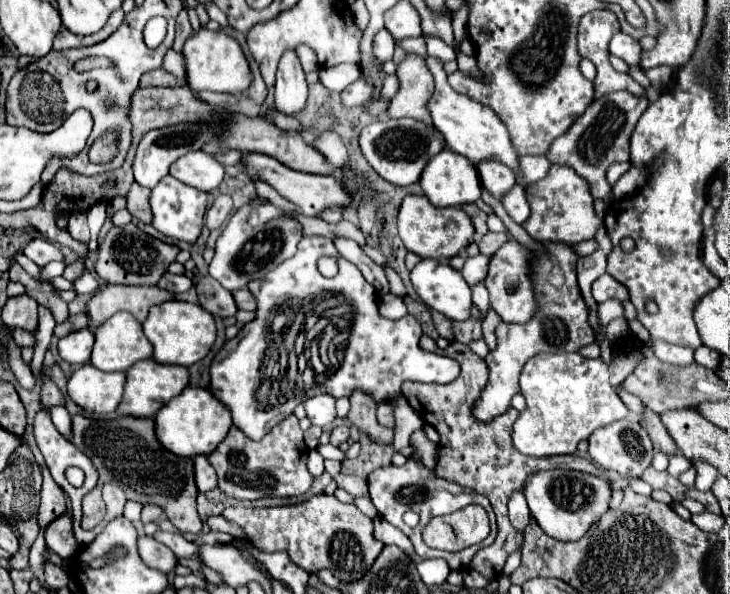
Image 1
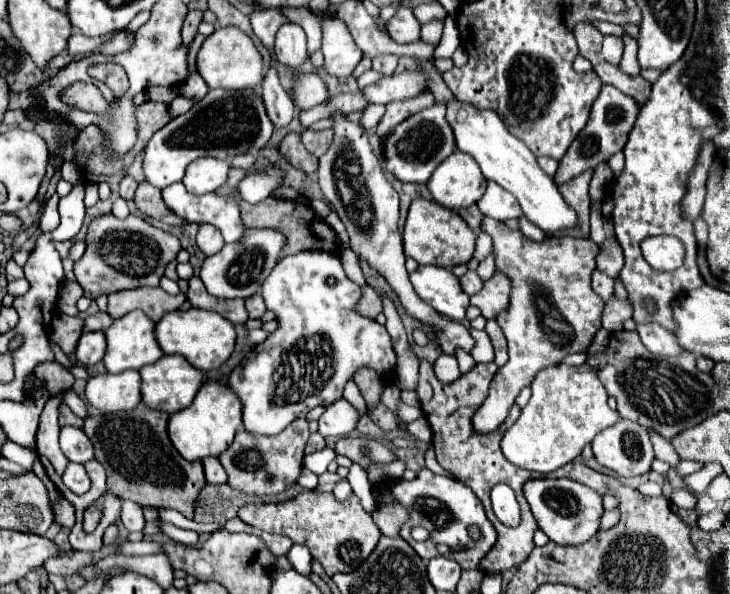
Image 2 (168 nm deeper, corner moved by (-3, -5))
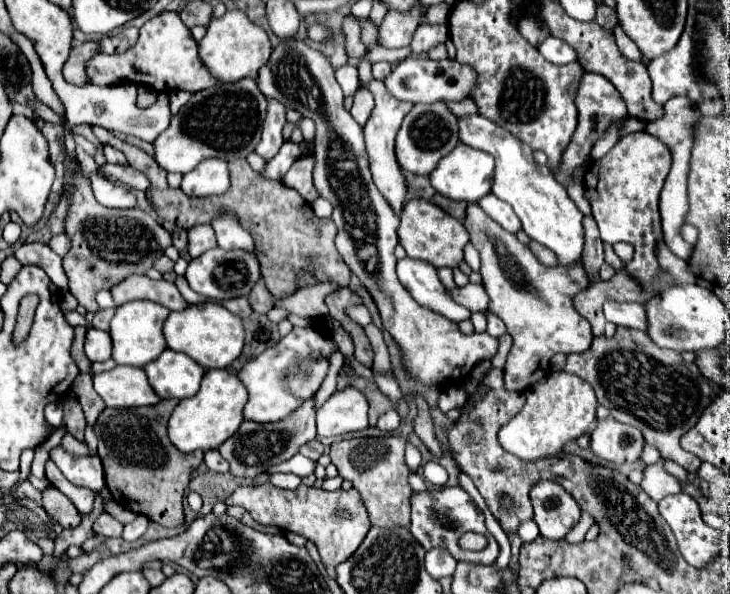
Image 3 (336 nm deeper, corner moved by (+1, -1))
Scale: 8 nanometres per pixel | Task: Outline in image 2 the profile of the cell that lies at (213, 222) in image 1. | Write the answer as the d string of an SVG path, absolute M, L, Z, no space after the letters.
M205 223L205 225L199 227L199 233L197 233L197 247L199 247L203 253L213 255L213 253L221 251L223 245L225 245L223 235L221 235L221 231L219 231L215 225Z

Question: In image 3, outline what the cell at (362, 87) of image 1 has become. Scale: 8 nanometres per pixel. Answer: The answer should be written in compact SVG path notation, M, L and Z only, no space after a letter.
M407 57L401 61L391 75L385 79L385 87L389 93L401 101L411 101L411 103L457 103L467 97L471 97L473 89L477 87L477 73L471 65L457 63L455 59L441 59L433 61L429 57Z

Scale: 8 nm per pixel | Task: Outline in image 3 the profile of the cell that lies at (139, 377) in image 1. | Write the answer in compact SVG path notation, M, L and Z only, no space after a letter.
M165 349L155 361L145 365L155 393L163 399L185 399L199 391L205 369L191 357Z

